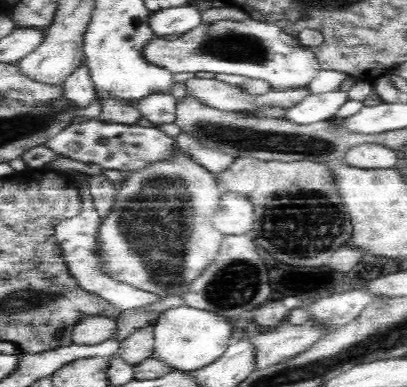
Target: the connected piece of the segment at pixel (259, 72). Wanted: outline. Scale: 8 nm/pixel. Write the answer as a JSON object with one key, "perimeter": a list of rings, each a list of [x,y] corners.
{"perimeter":[[[225,18],[211,24],[202,21],[175,40],[167,40],[154,34],[141,49],[144,62],[163,68],[171,75],[200,71],[235,74],[263,80],[272,89],[307,86],[322,70],[316,55],[305,46],[289,39],[279,28],[279,24],[254,19],[241,22]]]}

